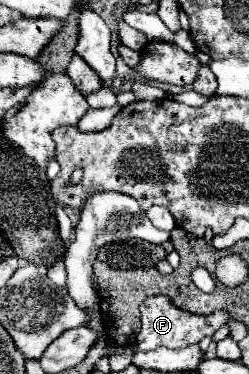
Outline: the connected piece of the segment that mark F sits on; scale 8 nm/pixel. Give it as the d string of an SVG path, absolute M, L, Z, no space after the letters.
M151 296L141 304L141 330L133 344L135 350L157 350L159 346L167 348L185 348L197 344L205 336L213 336L223 324L227 324L227 312L213 312L209 316L197 316L191 312L183 312L175 308L165 296Z

